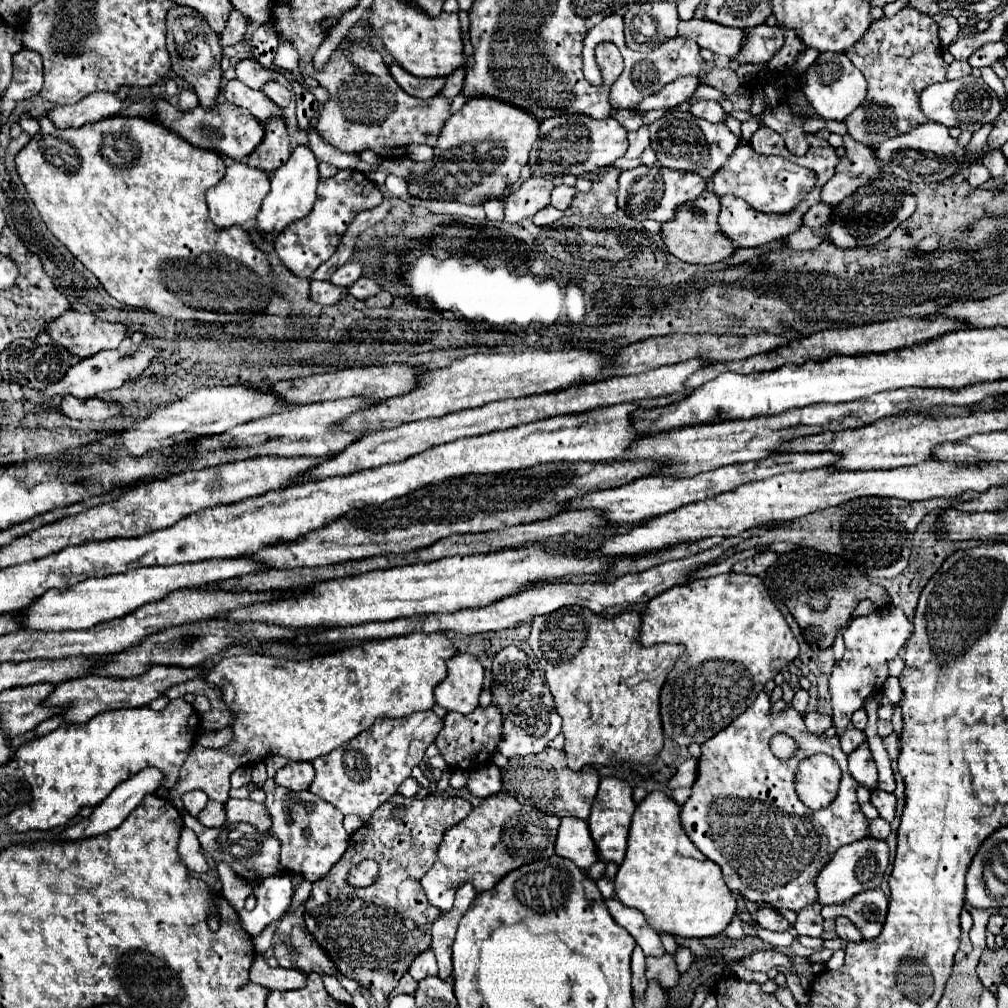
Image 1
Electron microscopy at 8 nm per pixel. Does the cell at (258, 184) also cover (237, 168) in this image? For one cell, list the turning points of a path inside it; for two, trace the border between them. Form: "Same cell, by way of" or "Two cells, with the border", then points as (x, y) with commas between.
Same cell, by way of (241, 185)

